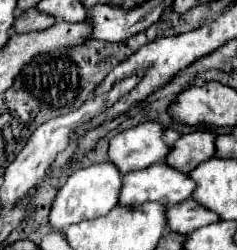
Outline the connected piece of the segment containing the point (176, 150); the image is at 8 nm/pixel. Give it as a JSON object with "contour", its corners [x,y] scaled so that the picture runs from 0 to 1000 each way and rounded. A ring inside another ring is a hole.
{"contour":[[[819,524],[819,532],[768,540],[726,580],[726,604],[700,628],[709,660],[759,676],[768,692],[802,692],[852,644],[903,628],[903,612],[911,612],[903,556],[911,556],[911,540],[886,524]]]}

